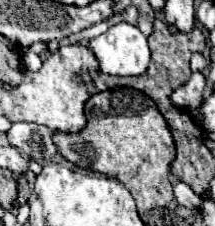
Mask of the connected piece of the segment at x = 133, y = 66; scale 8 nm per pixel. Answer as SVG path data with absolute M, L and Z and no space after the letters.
M119 22L105 34L89 40L89 50L99 60L101 72L113 76L139 76L151 60L147 38L137 26L127 22Z

